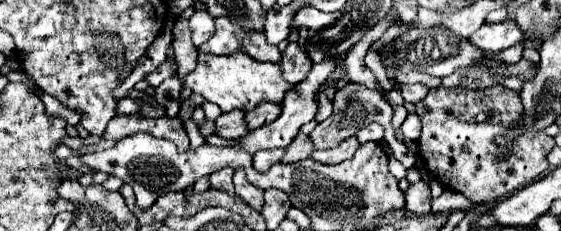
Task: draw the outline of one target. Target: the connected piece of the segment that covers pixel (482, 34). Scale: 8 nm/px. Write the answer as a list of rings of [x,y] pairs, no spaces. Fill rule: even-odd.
[[[504,21],[494,25],[482,25],[474,35],[470,35],[470,43],[478,49],[488,51],[502,51],[506,47],[512,47],[524,39],[524,33],[516,25],[516,21]]]

